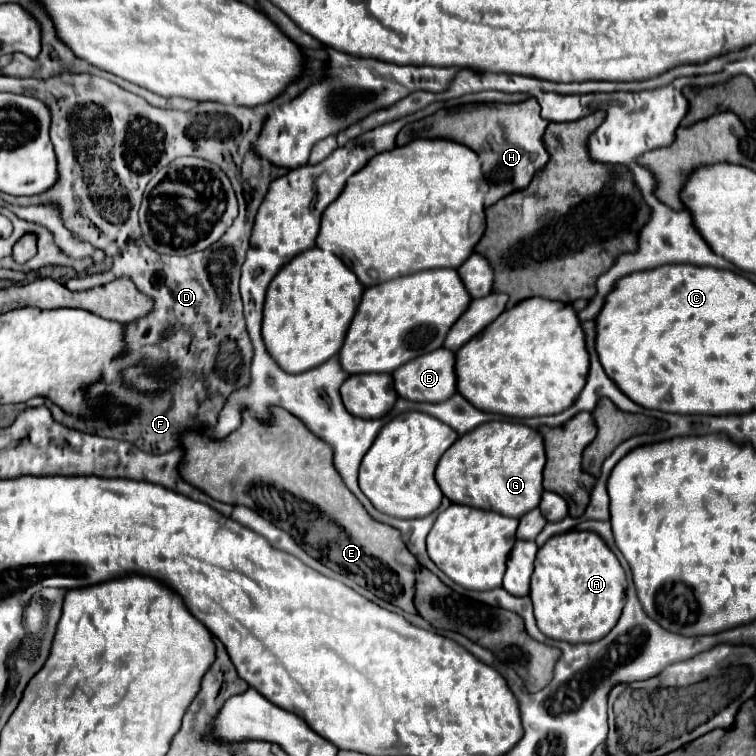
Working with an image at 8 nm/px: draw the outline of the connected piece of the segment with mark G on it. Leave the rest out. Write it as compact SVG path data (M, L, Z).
M487 422L457 438L441 456L435 480L443 494L455 504L521 518L525 512L539 506L543 494L543 466L545 448L537 430L515 422Z

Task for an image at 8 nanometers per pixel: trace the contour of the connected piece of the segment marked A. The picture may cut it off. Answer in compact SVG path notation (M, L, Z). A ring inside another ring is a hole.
M571 530L549 538L537 552L531 600L539 630L555 640L597 642L617 624L625 600L625 572L617 556L595 532Z

